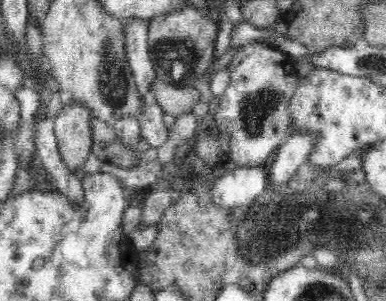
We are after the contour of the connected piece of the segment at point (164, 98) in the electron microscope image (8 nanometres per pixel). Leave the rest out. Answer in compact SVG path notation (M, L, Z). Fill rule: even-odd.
M157 78L152 82L150 97L164 109L165 114L176 118L184 112L190 113L202 100L202 94L193 86L178 88Z

